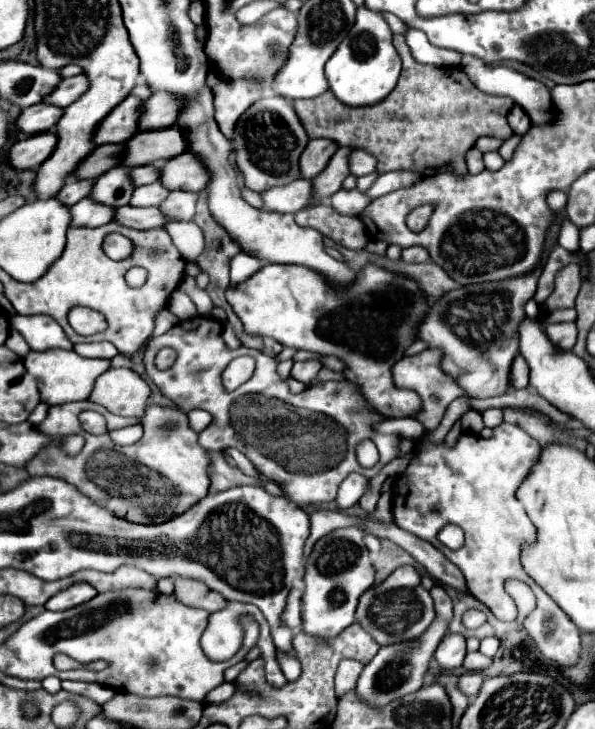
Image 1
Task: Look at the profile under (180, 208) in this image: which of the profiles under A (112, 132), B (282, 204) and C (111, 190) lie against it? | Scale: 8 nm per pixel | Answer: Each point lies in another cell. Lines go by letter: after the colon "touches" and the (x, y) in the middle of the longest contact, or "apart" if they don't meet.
A: apart
B: apart
C: apart

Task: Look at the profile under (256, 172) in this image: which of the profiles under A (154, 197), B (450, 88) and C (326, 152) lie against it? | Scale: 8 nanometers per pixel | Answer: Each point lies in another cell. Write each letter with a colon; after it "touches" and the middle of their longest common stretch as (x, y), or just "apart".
A: apart
B: touches (299, 119)
C: touches (299, 158)

